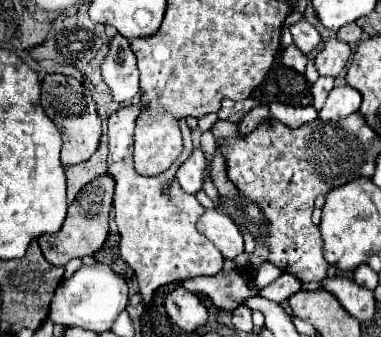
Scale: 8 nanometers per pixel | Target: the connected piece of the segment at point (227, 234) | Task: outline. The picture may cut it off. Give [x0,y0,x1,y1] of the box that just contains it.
[196,210,244,258]

